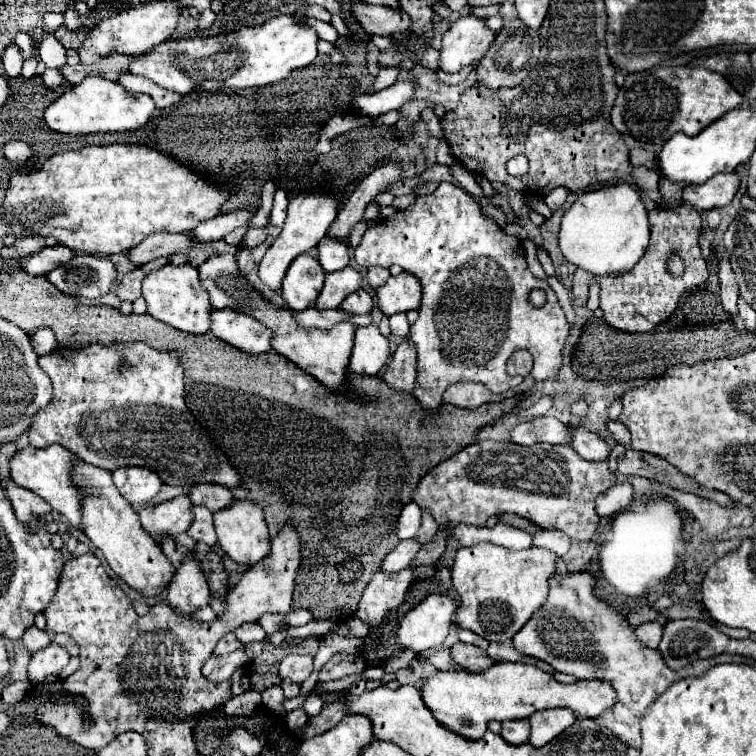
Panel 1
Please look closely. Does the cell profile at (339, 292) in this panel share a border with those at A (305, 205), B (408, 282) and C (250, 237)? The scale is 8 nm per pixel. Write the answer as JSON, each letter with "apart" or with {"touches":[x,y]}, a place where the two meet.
{"A":"apart","B":"apart","C":"apart"}

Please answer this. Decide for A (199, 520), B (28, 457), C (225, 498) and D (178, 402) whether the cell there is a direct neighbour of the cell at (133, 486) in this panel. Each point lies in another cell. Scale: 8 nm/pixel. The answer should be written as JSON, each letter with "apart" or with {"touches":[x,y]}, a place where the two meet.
{"A":"apart","B":"apart","C":"apart","D":{"touches":[142,466]}}

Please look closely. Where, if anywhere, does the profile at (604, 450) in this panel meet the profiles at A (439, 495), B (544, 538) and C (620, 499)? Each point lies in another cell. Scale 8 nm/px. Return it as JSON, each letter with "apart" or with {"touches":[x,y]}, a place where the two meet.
{"A":{"touches":[584,457]},"B":"apart","C":"apart"}

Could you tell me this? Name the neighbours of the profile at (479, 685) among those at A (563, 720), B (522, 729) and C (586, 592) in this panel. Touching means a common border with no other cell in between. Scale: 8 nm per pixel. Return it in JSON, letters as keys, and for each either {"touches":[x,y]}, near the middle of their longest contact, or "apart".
{"A":{"touches":[555,708]},"B":{"touches":[514,719]},"C":{"touches":[612,688]}}

